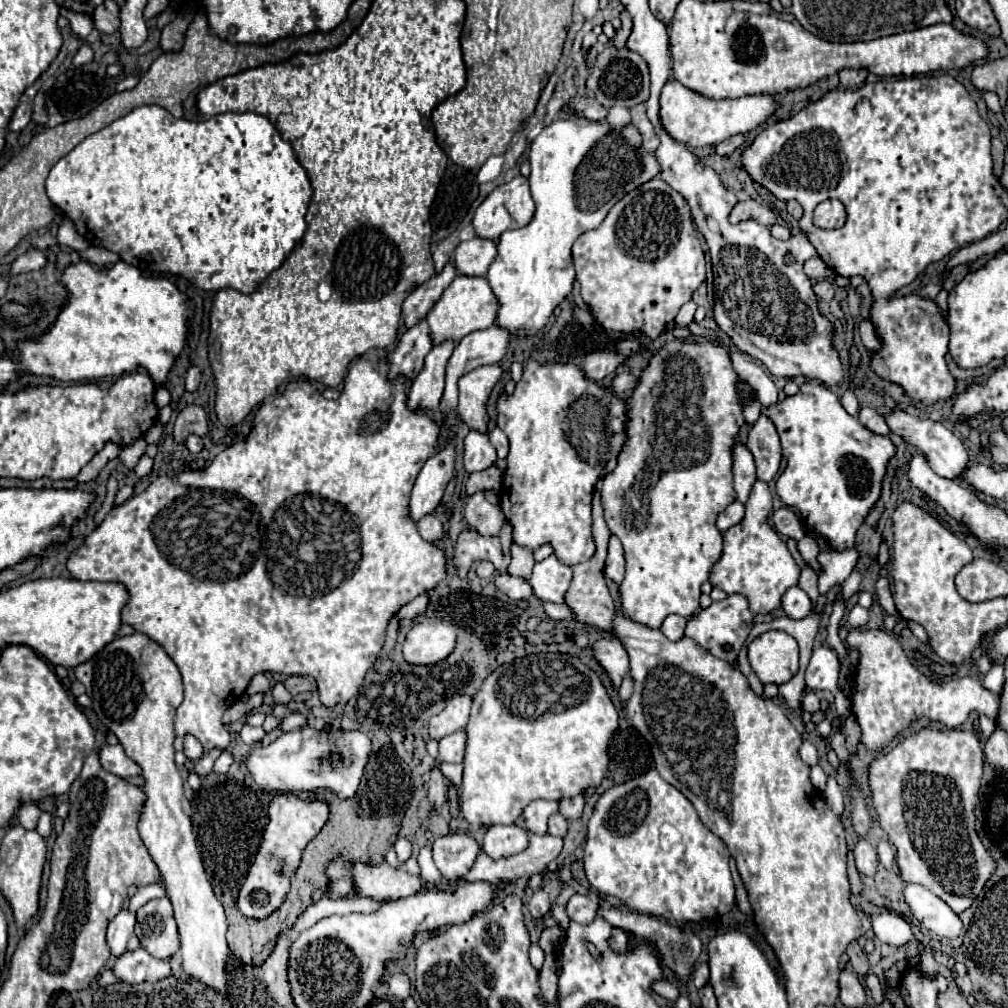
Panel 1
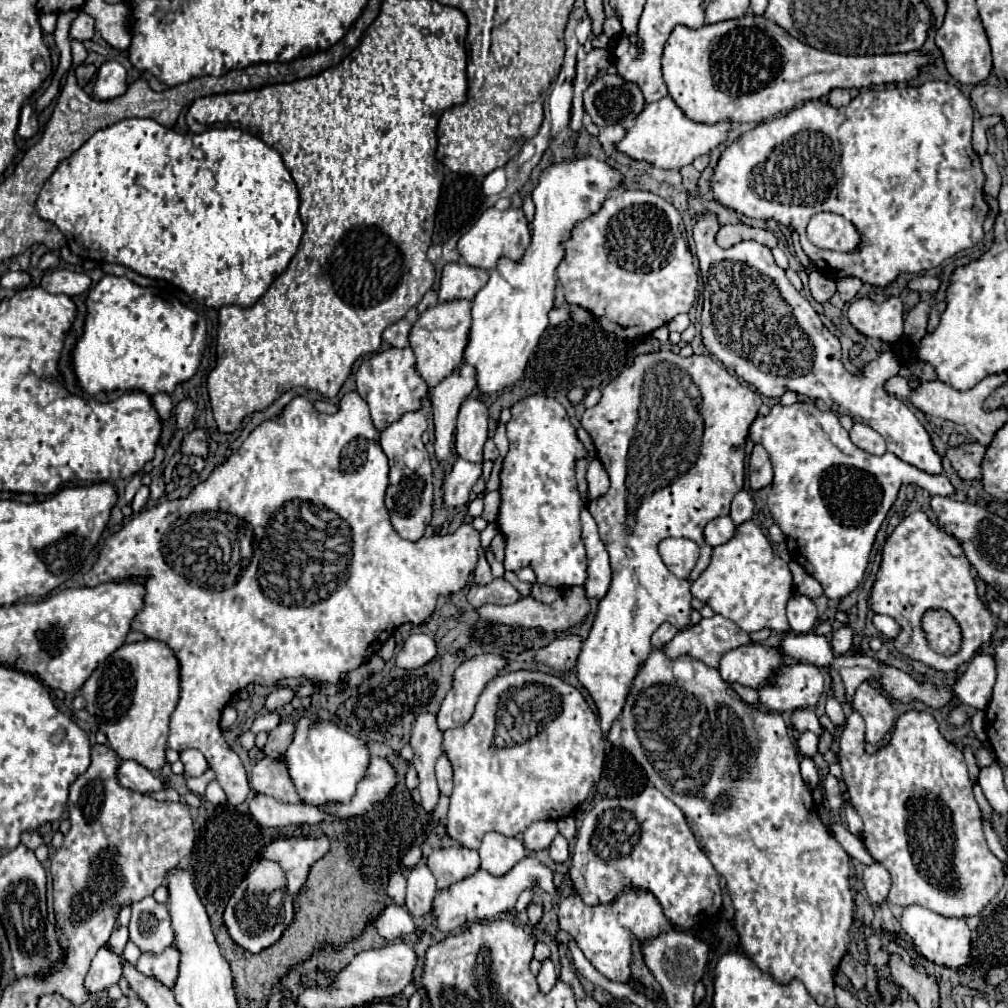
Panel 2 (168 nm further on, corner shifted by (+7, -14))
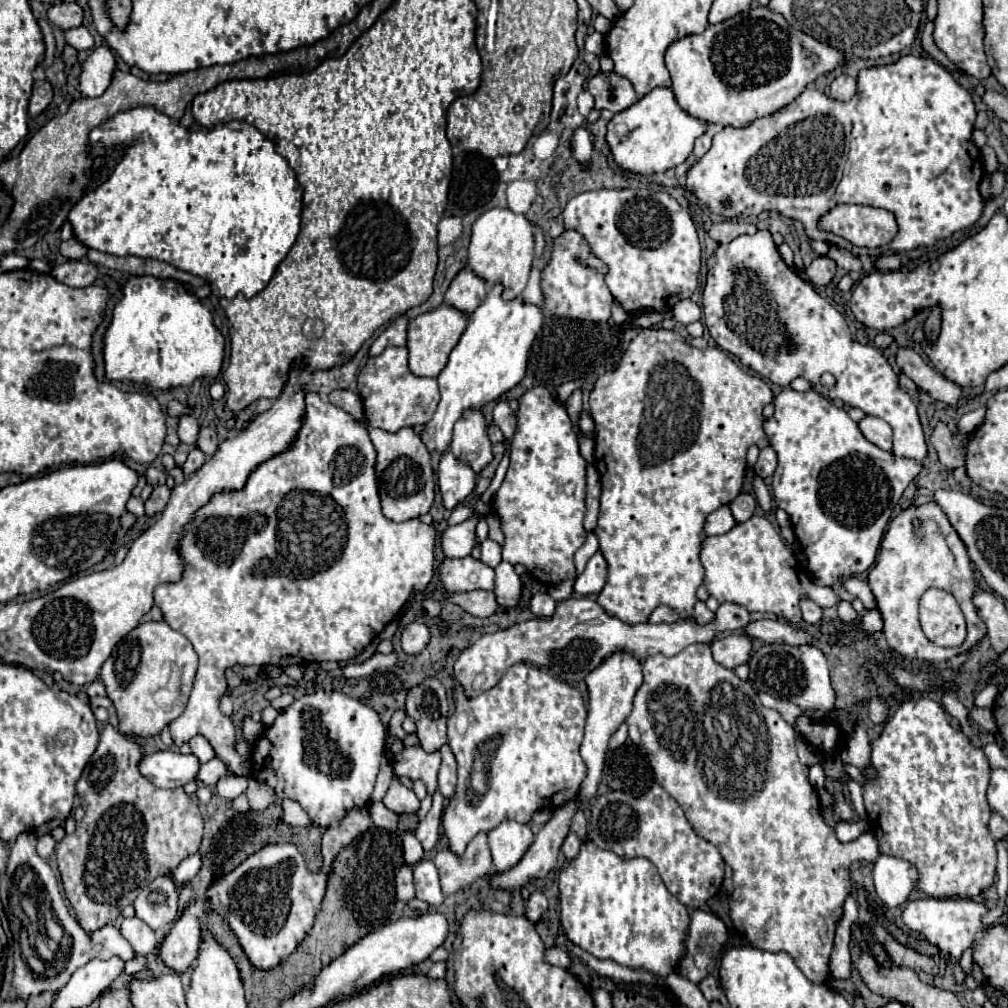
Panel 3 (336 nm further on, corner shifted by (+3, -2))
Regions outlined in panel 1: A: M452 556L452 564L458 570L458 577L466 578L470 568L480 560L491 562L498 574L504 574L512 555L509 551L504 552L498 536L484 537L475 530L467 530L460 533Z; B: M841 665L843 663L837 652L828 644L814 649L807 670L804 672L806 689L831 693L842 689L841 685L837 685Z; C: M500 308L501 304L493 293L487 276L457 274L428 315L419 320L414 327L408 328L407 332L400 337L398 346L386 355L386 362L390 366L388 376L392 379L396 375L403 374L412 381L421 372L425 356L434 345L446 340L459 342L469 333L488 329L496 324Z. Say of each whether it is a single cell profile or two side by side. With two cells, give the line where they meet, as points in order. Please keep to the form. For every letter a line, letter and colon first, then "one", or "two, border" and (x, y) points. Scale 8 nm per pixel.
A: one
B: one
C: two, border (425, 317), (430, 337), (434, 344)

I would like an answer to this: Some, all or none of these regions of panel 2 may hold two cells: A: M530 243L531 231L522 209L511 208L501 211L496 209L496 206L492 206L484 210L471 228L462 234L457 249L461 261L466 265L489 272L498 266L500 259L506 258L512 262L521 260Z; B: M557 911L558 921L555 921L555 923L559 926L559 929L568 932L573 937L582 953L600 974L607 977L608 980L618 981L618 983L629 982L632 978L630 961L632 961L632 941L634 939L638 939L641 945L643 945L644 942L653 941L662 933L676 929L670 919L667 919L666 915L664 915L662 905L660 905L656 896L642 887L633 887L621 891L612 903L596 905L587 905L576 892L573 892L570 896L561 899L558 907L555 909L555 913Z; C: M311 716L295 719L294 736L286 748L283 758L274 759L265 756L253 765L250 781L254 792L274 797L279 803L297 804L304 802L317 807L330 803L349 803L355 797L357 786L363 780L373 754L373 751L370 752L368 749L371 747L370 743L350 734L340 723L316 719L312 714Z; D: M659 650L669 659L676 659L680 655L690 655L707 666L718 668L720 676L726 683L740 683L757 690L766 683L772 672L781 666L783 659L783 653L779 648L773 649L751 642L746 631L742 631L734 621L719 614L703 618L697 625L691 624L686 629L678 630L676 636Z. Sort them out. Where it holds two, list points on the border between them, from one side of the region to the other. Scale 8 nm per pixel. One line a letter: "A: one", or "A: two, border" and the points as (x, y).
A: one
B: one
C: two, border (283, 757), (289, 778), (301, 801)
D: two, border (751, 642), (728, 650), (719, 659), (717, 667)

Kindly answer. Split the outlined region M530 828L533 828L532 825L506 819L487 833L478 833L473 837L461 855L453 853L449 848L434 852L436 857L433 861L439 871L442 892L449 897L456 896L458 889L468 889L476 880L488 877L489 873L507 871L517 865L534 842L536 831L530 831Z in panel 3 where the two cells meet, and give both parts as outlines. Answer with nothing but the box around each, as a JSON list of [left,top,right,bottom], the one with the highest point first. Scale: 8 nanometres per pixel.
[[487,819,536,872],[433,833,494,897]]

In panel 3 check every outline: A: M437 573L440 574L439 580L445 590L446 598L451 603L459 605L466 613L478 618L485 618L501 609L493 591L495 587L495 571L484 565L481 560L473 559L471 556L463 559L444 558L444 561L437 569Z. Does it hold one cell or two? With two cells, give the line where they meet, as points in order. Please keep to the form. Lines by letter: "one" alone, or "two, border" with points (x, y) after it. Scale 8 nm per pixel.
A: two, border (492, 590), (475, 589), (466, 592), (445, 593)

